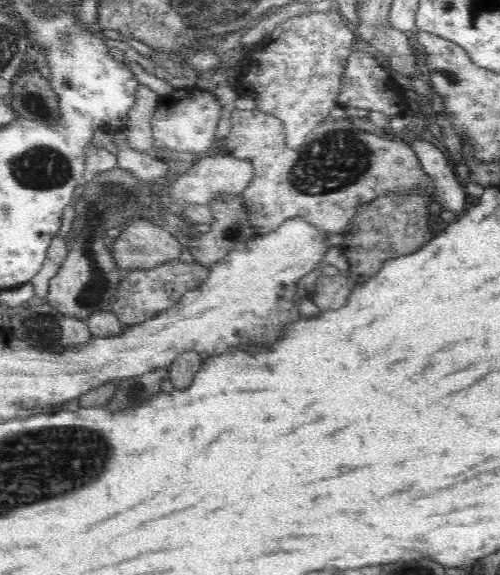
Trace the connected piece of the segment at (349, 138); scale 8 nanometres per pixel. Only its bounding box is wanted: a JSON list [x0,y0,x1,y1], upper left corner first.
[223,108,436,235]

